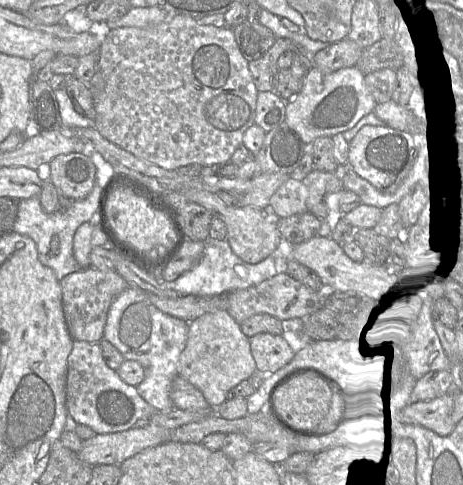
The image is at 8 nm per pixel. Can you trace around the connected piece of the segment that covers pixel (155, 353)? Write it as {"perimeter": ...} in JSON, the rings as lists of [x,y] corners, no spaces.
{"perimeter":[[[129,286],[126,288],[124,291],[122,291],[111,303],[108,313],[107,313],[107,319],[105,323],[105,328],[104,328],[104,334],[103,334],[103,339],[109,341],[113,346],[115,346],[118,351],[122,354],[124,360],[134,360],[137,361],[144,369],[144,379],[141,383],[139,383],[136,386],[136,390],[138,394],[152,407],[154,407],[158,411],[171,411],[174,409],[173,403],[170,398],[170,389],[173,380],[175,379],[176,376],[179,375],[179,361],[180,361],[180,355],[182,351],[184,350],[188,338],[188,327],[189,323],[172,317],[170,315],[167,315],[163,312],[161,312],[159,309],[157,309],[149,300],[148,294],[153,294],[153,293],[146,293],[142,289],[138,288],[137,286]]]}

